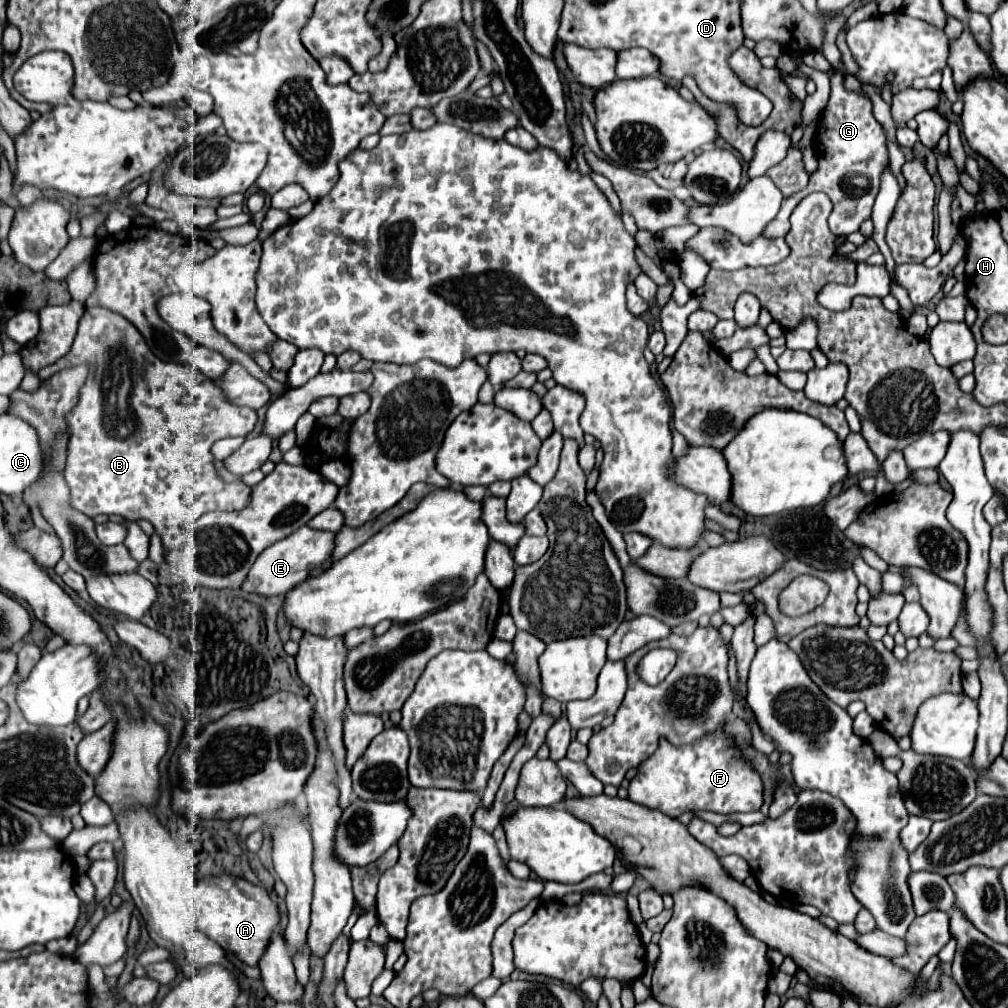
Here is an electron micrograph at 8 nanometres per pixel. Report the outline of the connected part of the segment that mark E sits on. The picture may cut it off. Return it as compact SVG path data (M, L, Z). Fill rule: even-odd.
M301 526L301 530L295 530L293 534L289 534L289 538L275 542L273 546L265 548L257 556L257 562L253 564L247 580L243 582L243 590L255 592L255 594L265 594L265 596L285 594L299 582L303 582L309 576L309 572L313 572L317 566L325 564L331 558L333 550L335 550L335 538L337 538L335 532Z

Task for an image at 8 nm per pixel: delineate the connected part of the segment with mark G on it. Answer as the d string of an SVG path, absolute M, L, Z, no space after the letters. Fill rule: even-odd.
M843 74L831 76L831 98L819 116L815 136L815 152L819 166L811 174L805 190L791 194L783 200L779 214L773 218L773 222L769 222L769 226L763 232L767 238L785 236L789 232L791 212L811 192L825 192L833 202L829 228L835 236L847 236L851 232L857 232L861 222L871 214L871 204L879 192L879 176L889 162L885 136L881 124L871 112L871 100L859 92L847 90L843 82Z

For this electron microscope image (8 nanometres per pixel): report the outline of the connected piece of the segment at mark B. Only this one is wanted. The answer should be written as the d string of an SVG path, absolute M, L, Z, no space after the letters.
M87 308L83 318L79 320L79 330L77 330L77 336L75 336L75 342L71 346L71 350L59 358L55 364L51 366L45 366L41 372L39 372L39 378L51 378L53 374L65 370L65 368L73 368L73 366L79 366L79 364L85 364L89 374L87 374L87 380L85 384L81 386L79 390L79 400L75 404L75 408L65 416L67 418L67 430L69 430L69 442L67 442L67 468L65 468L65 480L67 480L67 486L71 490L71 496L69 496L69 504L89 516L89 518L95 518L97 514L119 514L123 516L125 520L149 520L153 526L155 526L155 532L161 536L161 542L163 542L163 548L171 550L171 548L183 548L182 541L185 542L184 545L187 545L189 548L189 554L193 554L193 562L191 562L191 568L195 564L195 558L199 554L199 548L197 548L197 540L195 539L186 539L186 531L193 526L193 522L209 512L209 510L239 510L247 504L249 500L249 492L251 488L243 482L223 482L217 478L215 474L215 468L213 468L213 456L211 456L211 444L219 438L227 438L227 436L247 436L253 428L255 428L255 422L257 422L257 414L255 410L251 408L241 408L241 406L233 406L229 402L225 402L221 390L209 382L209 378L205 378L199 370L195 370L193 366L189 364L181 364L181 362L163 362L159 360L151 350L149 346L145 344L143 336L139 334L139 330L129 322L125 320L123 316L107 310L107 308Z

